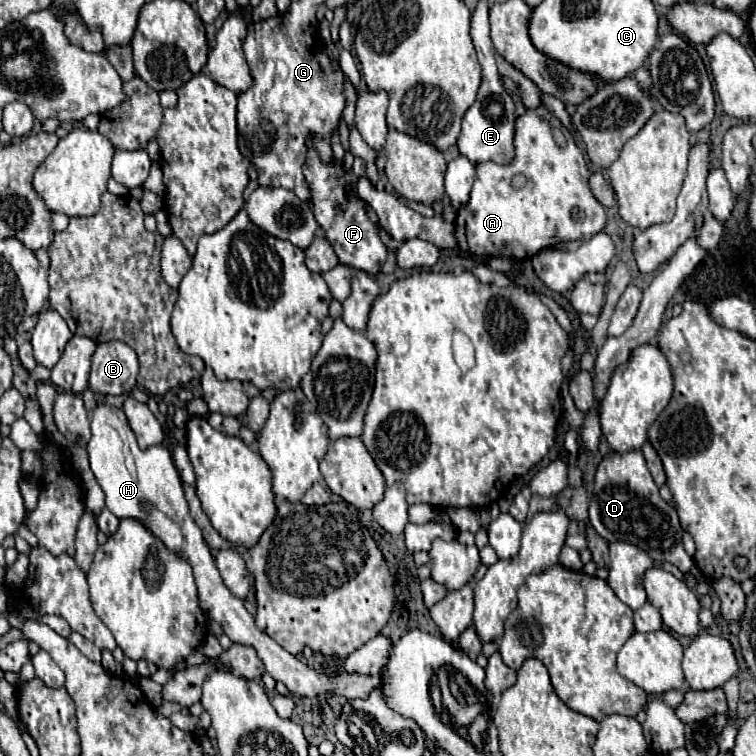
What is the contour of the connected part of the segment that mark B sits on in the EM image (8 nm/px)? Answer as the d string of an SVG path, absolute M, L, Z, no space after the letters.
M122 341L100 343L92 355L90 389L104 395L130 393L136 387L138 357Z

